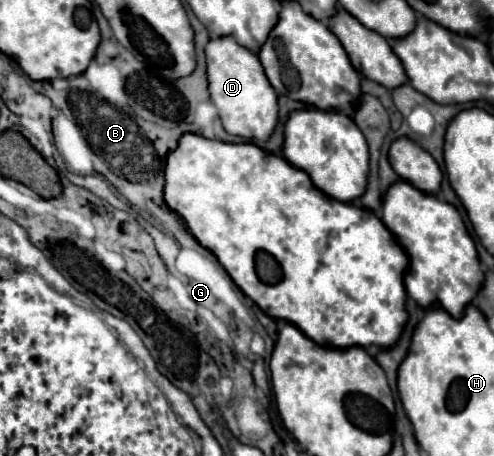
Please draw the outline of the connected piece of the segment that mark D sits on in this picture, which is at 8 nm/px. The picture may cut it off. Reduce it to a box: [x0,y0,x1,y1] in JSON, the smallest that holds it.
[205,37,279,143]

